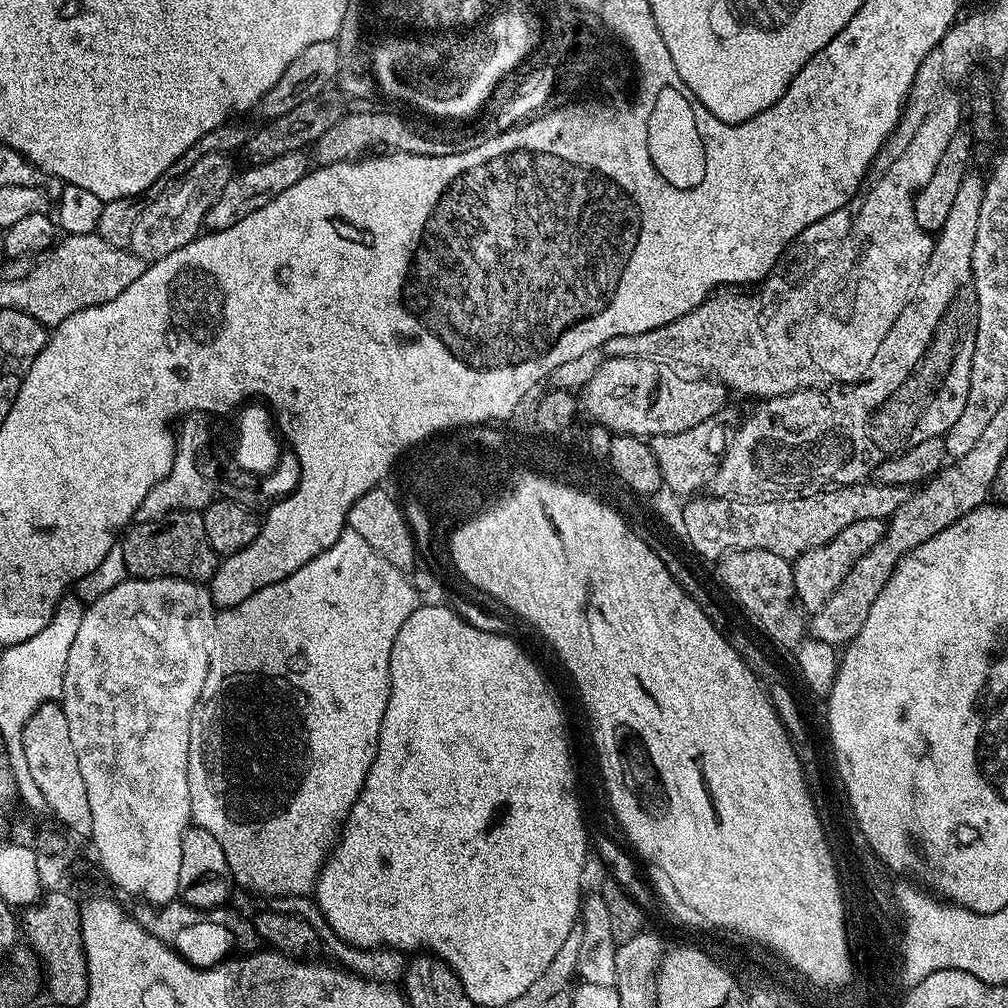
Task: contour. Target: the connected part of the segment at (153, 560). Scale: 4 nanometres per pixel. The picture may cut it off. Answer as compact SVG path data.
M182 510L166 514L154 522L133 523L123 536L127 575L132 578L149 580L177 576L183 580L208 582L218 567L218 554L214 546L210 546L210 538L206 538L203 511Z

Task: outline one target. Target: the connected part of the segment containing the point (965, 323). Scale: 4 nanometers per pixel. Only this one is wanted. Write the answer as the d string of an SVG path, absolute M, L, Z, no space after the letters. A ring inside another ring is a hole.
M969 174L962 178L962 186L958 186L958 194L954 197L954 207L946 217L946 226L935 233L932 253L920 275L920 283L911 298L906 302L902 314L890 326L890 334L882 338L882 346L878 346L878 354L874 354L874 362L866 370L863 380L855 384L837 384L827 386L813 386L801 388L799 392L788 392L785 396L769 396L761 399L760 404L740 424L737 432L731 433L728 447L718 461L714 472L716 484L721 493L731 494L736 498L744 498L749 494L788 494L793 490L800 490L803 484L808 486L835 486L838 484L858 484L869 479L875 473L876 467L889 460L892 456L899 456L907 448L918 446L918 442L926 442L926 438L943 437L958 422L962 410L966 410L966 398L970 388L970 366L974 362L974 338L976 337L976 291L974 290L974 274L972 273L972 255L974 254L974 238L978 238L978 210L982 210L982 194L984 193L985 177Z

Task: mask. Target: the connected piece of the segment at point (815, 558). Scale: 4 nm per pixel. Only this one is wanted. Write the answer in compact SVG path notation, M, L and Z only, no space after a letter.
M863 520L846 526L829 544L806 550L802 555L795 557L791 565L796 598L805 613L817 612L826 606L826 602L838 590L846 574L856 563L863 552L869 552L882 539L886 531L885 521Z

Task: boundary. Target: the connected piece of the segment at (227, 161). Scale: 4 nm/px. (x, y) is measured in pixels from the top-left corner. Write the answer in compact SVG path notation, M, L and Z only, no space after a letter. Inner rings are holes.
M211 152L194 166L173 188L168 188L149 208L141 215L136 225L130 248L145 261L161 260L166 254L174 254L174 250L182 250L190 241L201 235L200 228L209 219L212 207L220 196L220 191L227 186L234 175L231 155L222 152Z

